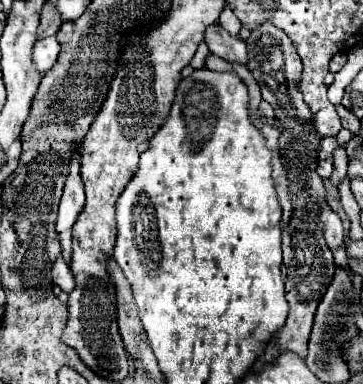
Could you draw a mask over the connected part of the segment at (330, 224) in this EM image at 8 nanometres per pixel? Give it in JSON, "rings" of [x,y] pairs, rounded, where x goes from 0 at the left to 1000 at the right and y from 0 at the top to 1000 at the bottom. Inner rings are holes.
{"rings":[[[904,534],[882,544],[882,570],[893,576],[893,617],[904,622],[904,643],[909,654],[926,654],[937,638],[948,638],[948,586]]]}

